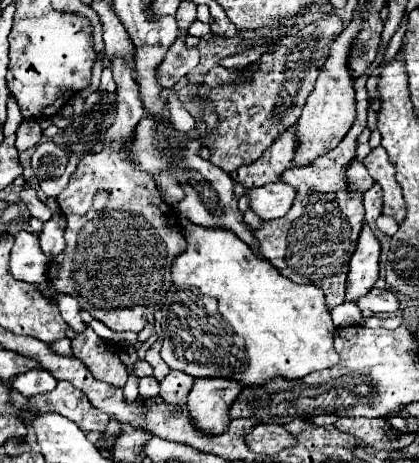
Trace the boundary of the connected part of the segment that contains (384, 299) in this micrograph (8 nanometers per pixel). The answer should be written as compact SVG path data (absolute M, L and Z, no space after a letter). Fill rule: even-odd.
M373 287L367 295L363 295L361 299L357 299L355 303L361 311L371 309L373 313L391 313L399 309L399 299L395 297L395 293L385 291L385 289L377 289Z

